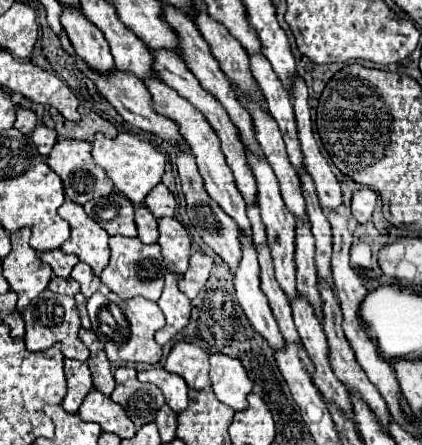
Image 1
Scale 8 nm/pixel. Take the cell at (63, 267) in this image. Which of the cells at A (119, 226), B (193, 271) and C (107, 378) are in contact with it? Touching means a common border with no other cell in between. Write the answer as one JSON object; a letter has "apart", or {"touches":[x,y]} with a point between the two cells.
{"A":"apart","B":"apart","C":"apart"}

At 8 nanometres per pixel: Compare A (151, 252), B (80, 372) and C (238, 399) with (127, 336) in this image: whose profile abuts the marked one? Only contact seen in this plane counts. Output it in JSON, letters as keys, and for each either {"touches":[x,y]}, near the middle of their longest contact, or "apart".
{"A":{"touches":[133,297]},"B":"apart","C":"apart"}

